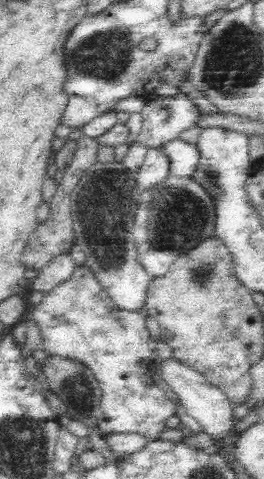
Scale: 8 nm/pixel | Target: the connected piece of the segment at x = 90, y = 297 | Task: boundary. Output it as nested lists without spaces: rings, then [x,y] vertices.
[[[84,263],[76,265],[73,273],[58,287],[45,292],[43,301],[38,305],[33,305],[31,319],[39,329],[40,347],[47,358],[69,359],[80,363],[89,369],[99,382],[102,389],[102,398],[99,403],[102,413],[95,429],[99,429],[102,435],[139,433],[147,437],[149,441],[156,442],[160,439],[162,431],[166,428],[166,420],[175,415],[175,404],[152,380],[154,362],[151,359],[152,352],[148,345],[150,335],[145,326],[145,317],[140,312],[126,311],[116,307],[100,279]]]

